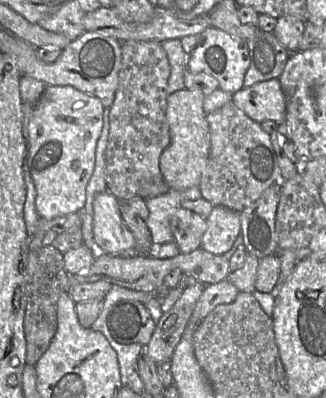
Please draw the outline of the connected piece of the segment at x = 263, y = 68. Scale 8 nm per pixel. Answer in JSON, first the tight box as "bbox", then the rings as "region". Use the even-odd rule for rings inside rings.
{"bbox":[244,29,291,87],"region":[[[259,29],[246,42],[250,65],[244,77],[244,87],[274,78],[278,79],[291,53],[282,46],[273,32]]]}

